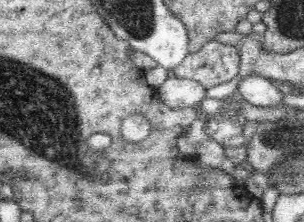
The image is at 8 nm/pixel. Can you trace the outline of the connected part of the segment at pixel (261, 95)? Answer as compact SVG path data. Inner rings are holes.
M248 75L236 84L236 93L242 95L242 100L257 107L276 106L282 100L282 93L273 86L266 77Z

